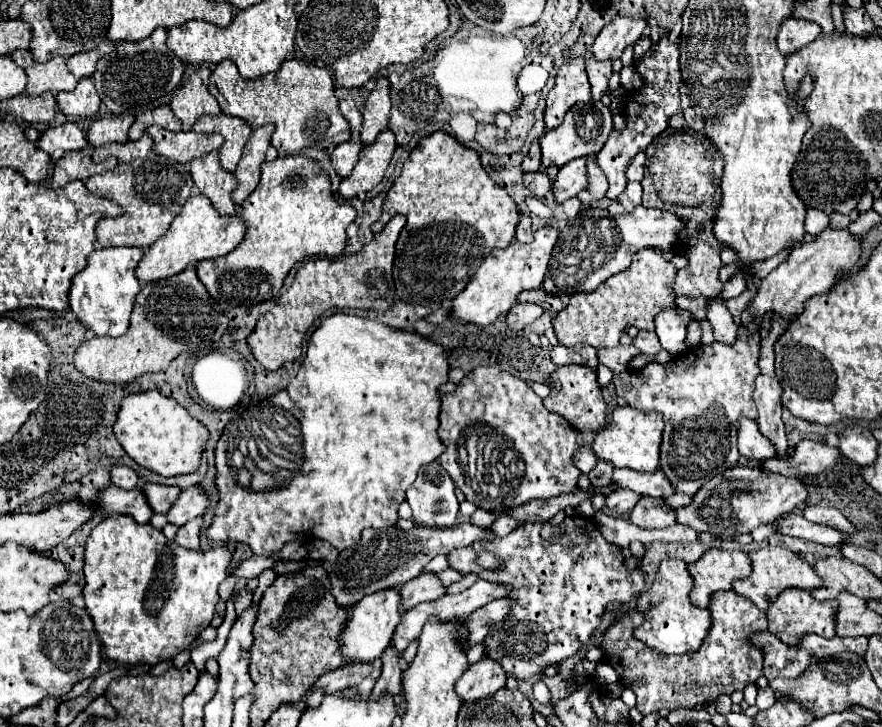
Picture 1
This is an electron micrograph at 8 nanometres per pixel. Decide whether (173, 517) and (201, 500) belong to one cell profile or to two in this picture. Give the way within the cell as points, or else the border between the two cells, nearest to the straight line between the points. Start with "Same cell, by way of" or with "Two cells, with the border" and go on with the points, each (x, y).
Same cell, by way of (188, 507)

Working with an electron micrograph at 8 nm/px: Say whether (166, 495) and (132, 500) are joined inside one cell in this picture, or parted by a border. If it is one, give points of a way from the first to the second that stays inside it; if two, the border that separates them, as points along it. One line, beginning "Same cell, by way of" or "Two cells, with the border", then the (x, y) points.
Two cells, with the border (141, 488), (141, 490), (144, 492), (146, 496), (147, 502), (149, 502), (150, 507), (152, 508), (152, 511), (155, 514)

